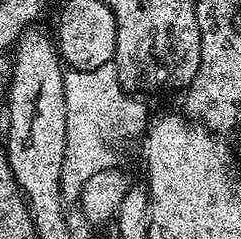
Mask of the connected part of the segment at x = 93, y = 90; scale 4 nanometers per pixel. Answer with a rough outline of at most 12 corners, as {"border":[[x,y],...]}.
{"border":[[113,62],[67,69],[59,188],[74,204],[152,114]]}

